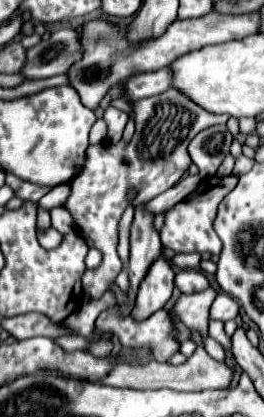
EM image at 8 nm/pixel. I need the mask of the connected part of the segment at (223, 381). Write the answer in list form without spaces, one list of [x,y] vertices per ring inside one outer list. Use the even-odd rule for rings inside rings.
[[[198,347],[194,355],[184,365],[168,365],[150,361],[142,367],[118,363],[106,379],[98,379],[96,383],[108,385],[108,387],[128,387],[128,389],[172,389],[172,391],[204,391],[204,389],[226,389],[230,387],[234,377],[234,369],[228,367],[224,361],[212,359],[204,347]]]

